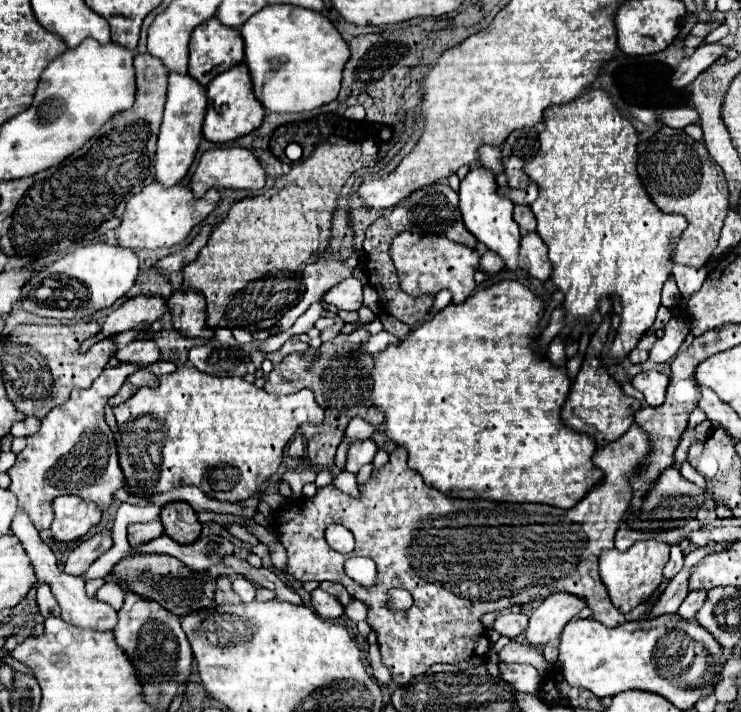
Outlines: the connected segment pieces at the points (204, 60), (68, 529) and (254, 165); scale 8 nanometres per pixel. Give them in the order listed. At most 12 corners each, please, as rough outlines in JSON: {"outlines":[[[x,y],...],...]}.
{"outlines":[[[216,18],[190,38],[188,74],[206,86],[244,60],[242,36]],[[58,496],[50,532],[56,542],[82,538],[102,518],[78,496]],[[246,148],[202,154],[190,190],[260,190],[264,168]]]}

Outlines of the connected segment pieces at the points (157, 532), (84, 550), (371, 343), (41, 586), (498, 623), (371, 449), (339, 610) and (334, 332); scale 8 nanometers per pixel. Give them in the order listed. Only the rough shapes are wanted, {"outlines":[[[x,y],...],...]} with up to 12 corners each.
{"outlines":[[[160,520],[130,524],[128,542],[132,548],[146,544],[162,534]],[[112,530],[82,540],[64,564],[80,576],[100,554],[112,548]],[[382,330],[370,336],[362,348],[374,356],[386,350],[390,344],[400,342],[396,336]],[[38,582],[38,606],[46,618],[58,614],[58,602],[50,596],[50,588]],[[526,614],[496,616],[492,630],[514,638],[528,624]],[[372,440],[354,442],[348,450],[346,470],[358,474],[376,454]],[[320,588],[310,594],[312,608],[326,620],[344,614],[340,602]],[[334,316],[334,324],[320,334],[322,342],[330,342],[340,334],[344,320]]]}

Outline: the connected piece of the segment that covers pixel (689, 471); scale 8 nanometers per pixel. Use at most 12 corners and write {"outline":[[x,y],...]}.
{"outline":[[683,462],[680,472],[688,481],[704,488],[706,484],[691,465]]}

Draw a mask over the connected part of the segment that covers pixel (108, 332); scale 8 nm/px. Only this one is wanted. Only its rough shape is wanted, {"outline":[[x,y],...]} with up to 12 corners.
{"outline":[[158,296],[130,298],[108,314],[96,342],[138,326],[150,326],[166,312]]}

